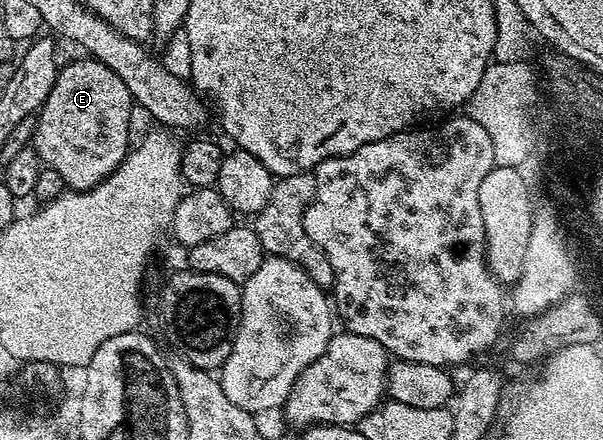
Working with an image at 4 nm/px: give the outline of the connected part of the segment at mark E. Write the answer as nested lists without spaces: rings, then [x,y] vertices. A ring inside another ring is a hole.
[[[75,59],[63,64],[58,70],[58,78],[52,87],[52,91],[48,95],[48,99],[43,103],[41,109],[36,114],[36,124],[34,127],[34,137],[32,148],[38,152],[38,158],[41,159],[43,166],[60,174],[60,179],[64,179],[67,190],[77,191],[79,189],[91,189],[96,187],[108,175],[112,175],[112,171],[116,171],[116,167],[120,167],[120,163],[126,158],[126,154],[132,148],[132,140],[130,141],[130,105],[132,106],[132,98],[128,87],[124,87],[124,79],[120,79],[120,75],[116,75],[116,71],[112,71],[104,63],[93,59]]]

